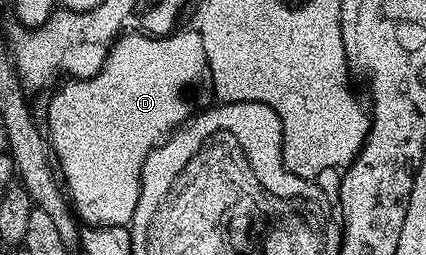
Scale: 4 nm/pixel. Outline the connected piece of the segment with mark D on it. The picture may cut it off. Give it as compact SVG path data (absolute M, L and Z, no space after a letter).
M178 36L172 40L121 40L117 52L113 52L109 64L105 64L105 72L101 72L97 80L89 80L89 84L69 84L61 96L48 97L47 136L51 141L51 152L59 165L72 207L82 221L85 219L86 225L98 228L128 225L139 202L143 162L167 133L189 119L191 100L187 86L195 82L201 64L201 40L197 36Z

